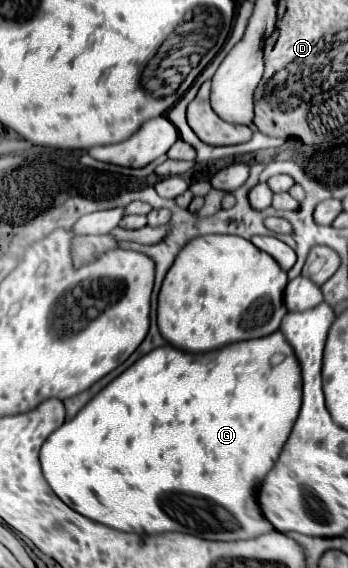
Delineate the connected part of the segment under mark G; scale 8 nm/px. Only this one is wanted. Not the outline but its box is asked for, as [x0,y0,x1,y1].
[40,330,300,540]

